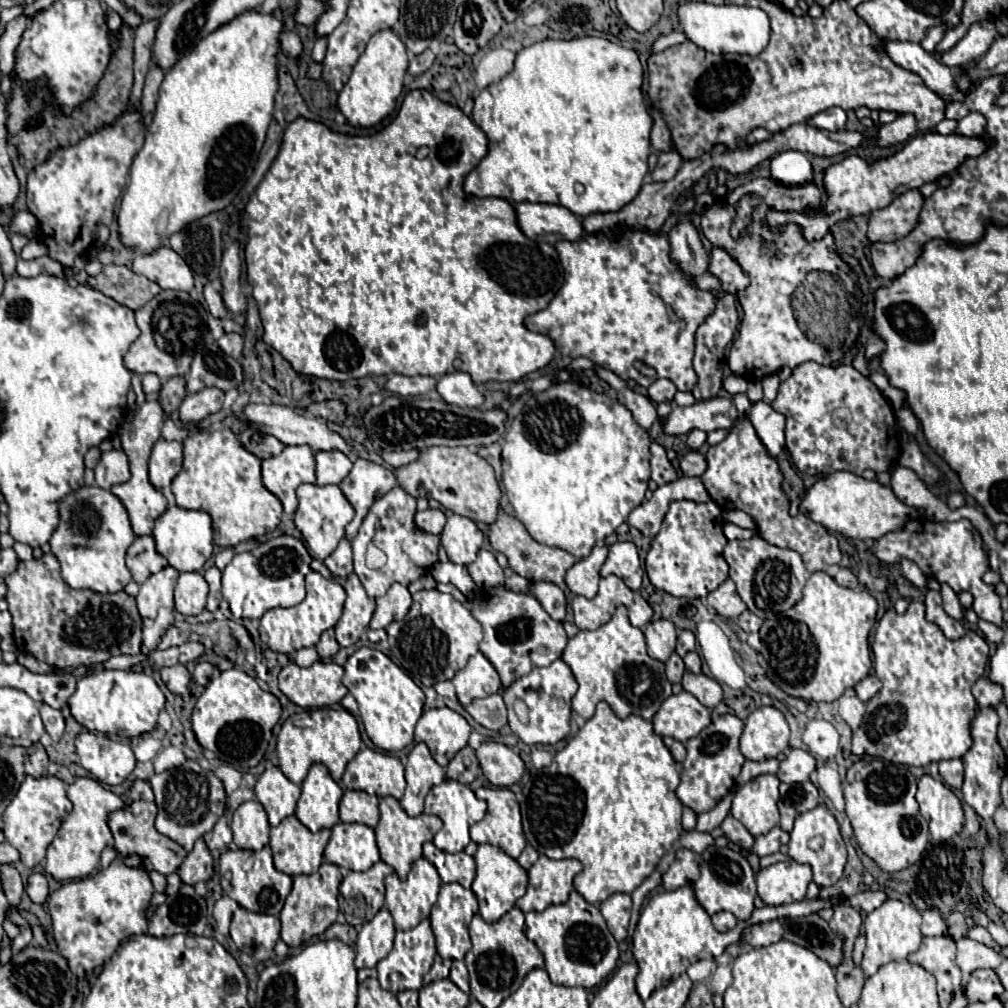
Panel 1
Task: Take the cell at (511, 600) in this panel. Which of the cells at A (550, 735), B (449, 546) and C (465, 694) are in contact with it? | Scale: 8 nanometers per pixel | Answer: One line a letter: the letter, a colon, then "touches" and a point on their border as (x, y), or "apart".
A: touches (531, 670)
B: apart
C: touches (493, 667)

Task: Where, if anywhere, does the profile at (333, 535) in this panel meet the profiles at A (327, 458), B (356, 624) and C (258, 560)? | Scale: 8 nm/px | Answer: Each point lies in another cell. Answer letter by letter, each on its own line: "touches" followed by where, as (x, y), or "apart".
A: touches (326, 484)
B: apart
C: touches (307, 547)

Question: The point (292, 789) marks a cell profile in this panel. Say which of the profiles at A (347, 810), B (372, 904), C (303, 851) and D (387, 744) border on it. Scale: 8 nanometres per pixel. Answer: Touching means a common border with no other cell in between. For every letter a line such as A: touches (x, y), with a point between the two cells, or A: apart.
A: apart
B: apart
C: touches (282, 820)
D: apart

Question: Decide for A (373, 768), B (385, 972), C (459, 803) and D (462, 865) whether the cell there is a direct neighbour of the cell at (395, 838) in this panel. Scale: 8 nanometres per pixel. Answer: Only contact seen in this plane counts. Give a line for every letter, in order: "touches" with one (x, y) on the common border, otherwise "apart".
A: touches (390, 796)
B: apart
C: touches (437, 816)
D: touches (422, 848)

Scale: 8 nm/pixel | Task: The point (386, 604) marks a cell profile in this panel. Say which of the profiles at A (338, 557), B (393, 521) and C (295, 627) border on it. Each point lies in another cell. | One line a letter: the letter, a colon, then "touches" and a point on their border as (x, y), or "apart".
A: apart
B: touches (390, 586)
C: apart

